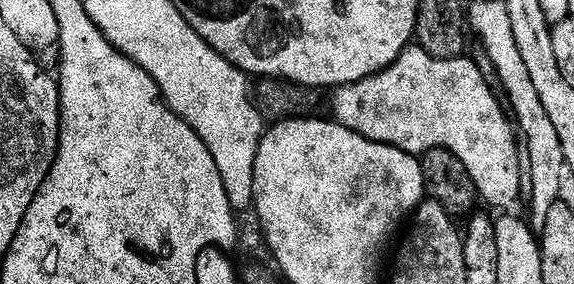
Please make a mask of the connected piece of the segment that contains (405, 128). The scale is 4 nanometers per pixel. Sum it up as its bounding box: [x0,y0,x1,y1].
[330,45,522,212]

